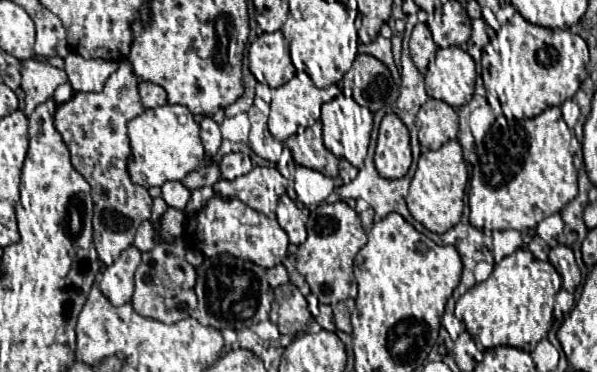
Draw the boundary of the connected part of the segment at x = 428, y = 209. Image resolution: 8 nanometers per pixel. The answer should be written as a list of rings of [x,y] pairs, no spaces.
[[[448,141],[436,151],[424,151],[418,159],[416,173],[410,181],[406,197],[408,209],[416,221],[434,233],[446,233],[460,221],[464,209],[464,189],[468,185],[468,169],[458,141]]]

